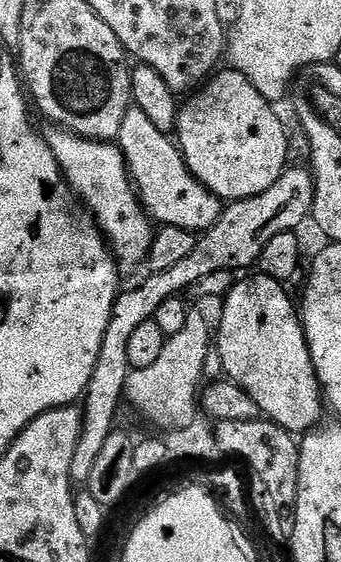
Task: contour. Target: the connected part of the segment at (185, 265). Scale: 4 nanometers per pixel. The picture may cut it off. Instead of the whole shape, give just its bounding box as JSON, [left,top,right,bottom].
[69,165,315,488]

